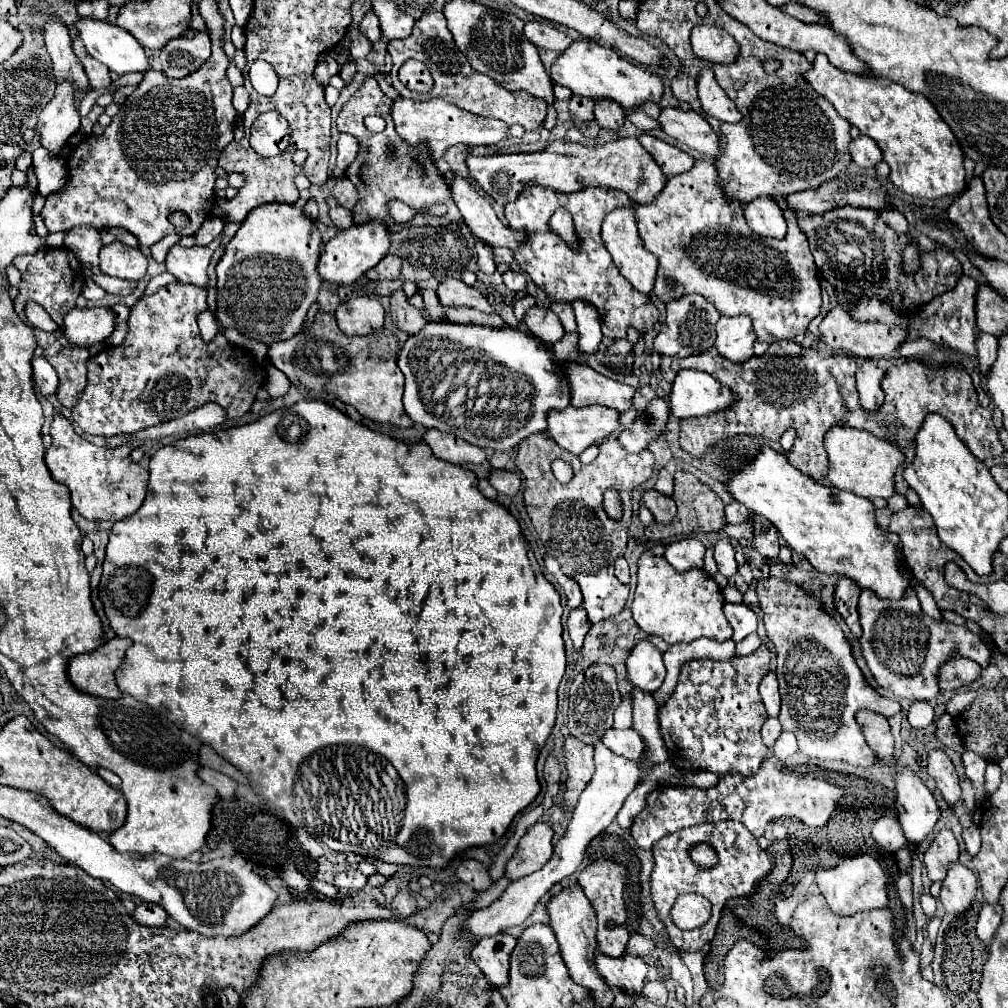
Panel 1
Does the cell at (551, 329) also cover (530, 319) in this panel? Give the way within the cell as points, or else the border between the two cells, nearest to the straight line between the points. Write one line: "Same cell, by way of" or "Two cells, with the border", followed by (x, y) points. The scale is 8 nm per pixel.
Same cell, by way of (540, 329)

